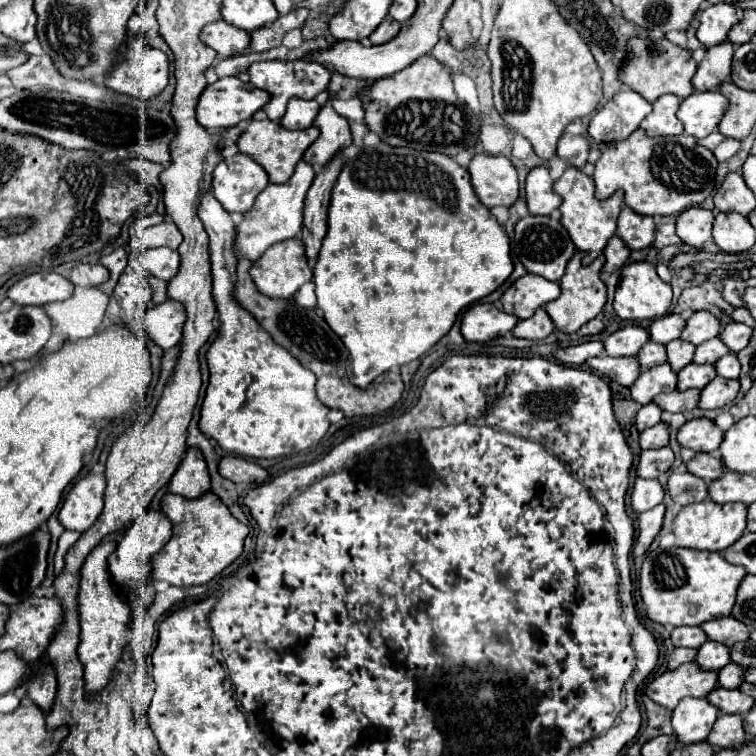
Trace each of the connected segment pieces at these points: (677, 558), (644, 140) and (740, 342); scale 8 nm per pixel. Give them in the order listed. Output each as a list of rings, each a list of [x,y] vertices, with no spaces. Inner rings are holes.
[[[655,548],[645,554],[639,590],[651,622],[663,626],[701,626],[703,622],[731,614],[737,586],[745,574],[745,568],[729,564],[717,552],[701,552],[691,548]]]
[[[641,128],[629,138],[607,144],[603,156],[595,162],[595,196],[605,200],[615,190],[625,192],[625,204],[645,216],[679,214],[685,208],[699,206],[715,188],[717,158],[693,136],[651,138]]]
[[[729,322],[727,326],[723,326],[723,330],[719,332],[719,338],[721,342],[733,352],[741,352],[747,344],[749,344],[749,338],[751,338],[751,328],[745,326],[745,324],[737,324],[737,322]]]

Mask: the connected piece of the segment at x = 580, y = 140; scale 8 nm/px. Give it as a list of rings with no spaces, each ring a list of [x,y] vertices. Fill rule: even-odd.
[[[563,134],[557,146],[557,156],[573,164],[575,168],[583,168],[589,158],[589,140],[585,136]]]

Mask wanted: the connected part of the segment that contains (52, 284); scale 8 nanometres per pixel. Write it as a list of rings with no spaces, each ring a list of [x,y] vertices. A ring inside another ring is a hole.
[[[35,272],[15,282],[7,296],[21,306],[43,306],[57,300],[67,300],[73,294],[73,284],[55,272]]]

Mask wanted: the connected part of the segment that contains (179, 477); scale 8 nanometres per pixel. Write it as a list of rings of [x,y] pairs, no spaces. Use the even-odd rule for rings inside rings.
[[[189,448],[169,482],[169,492],[191,500],[207,494],[209,490],[209,472],[203,454],[197,448]]]

